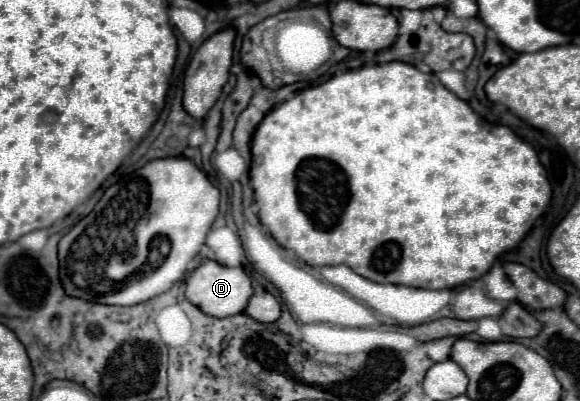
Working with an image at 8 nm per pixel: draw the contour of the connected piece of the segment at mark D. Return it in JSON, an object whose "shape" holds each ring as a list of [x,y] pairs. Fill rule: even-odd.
{"shape":[[[206,260],[194,272],[186,276],[186,298],[194,306],[198,306],[202,312],[216,316],[216,318],[244,312],[250,296],[252,296],[252,282],[240,266],[230,268],[230,266],[218,264],[216,260]]]}

